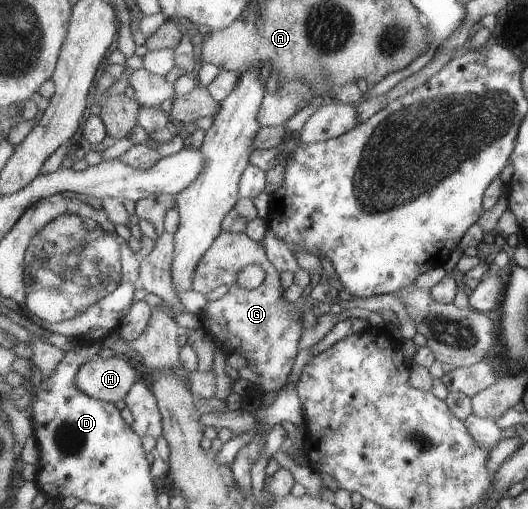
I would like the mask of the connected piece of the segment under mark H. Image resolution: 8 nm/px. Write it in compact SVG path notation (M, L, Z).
M95 356L81 366L75 381L84 394L113 404L124 400L139 379L140 375L125 359Z

